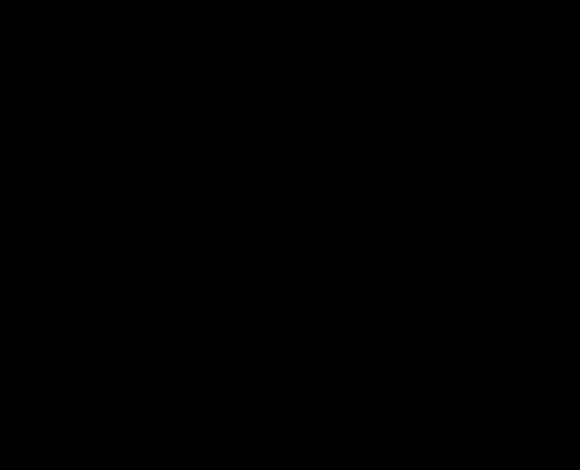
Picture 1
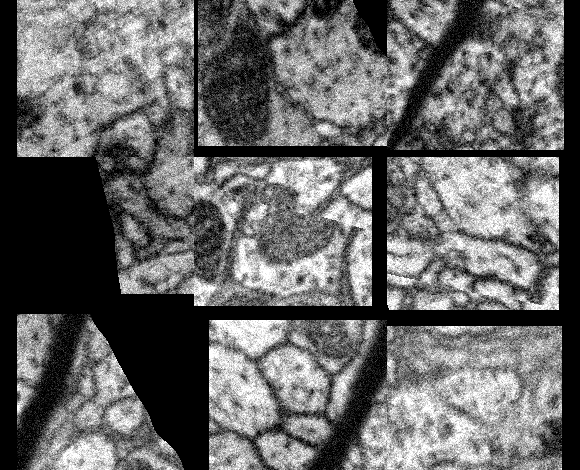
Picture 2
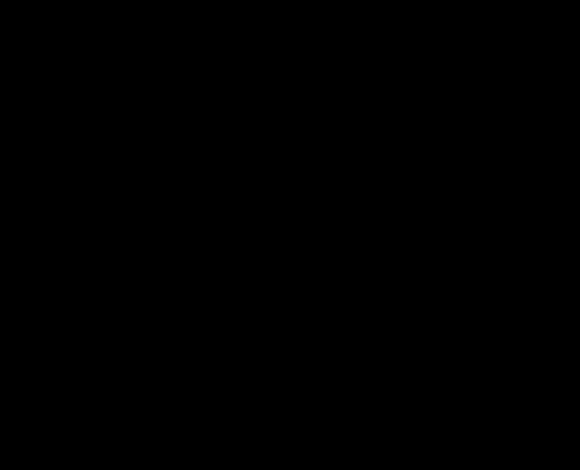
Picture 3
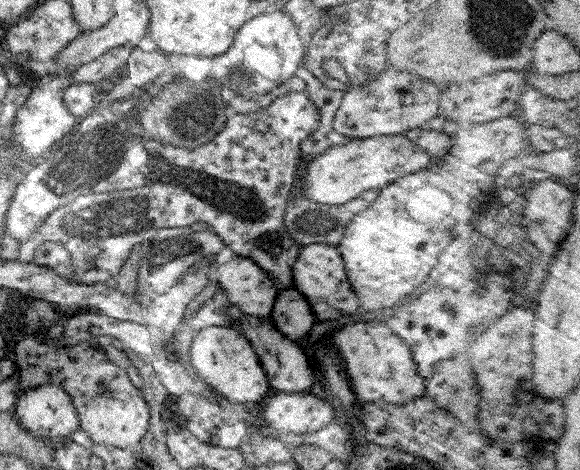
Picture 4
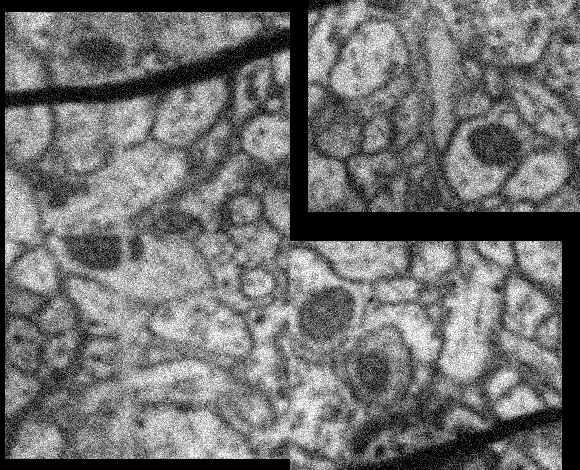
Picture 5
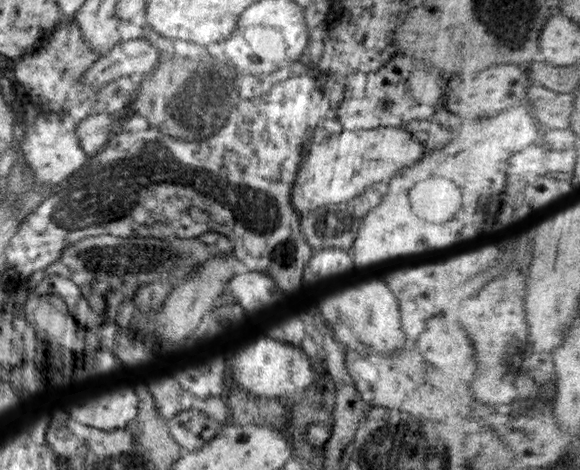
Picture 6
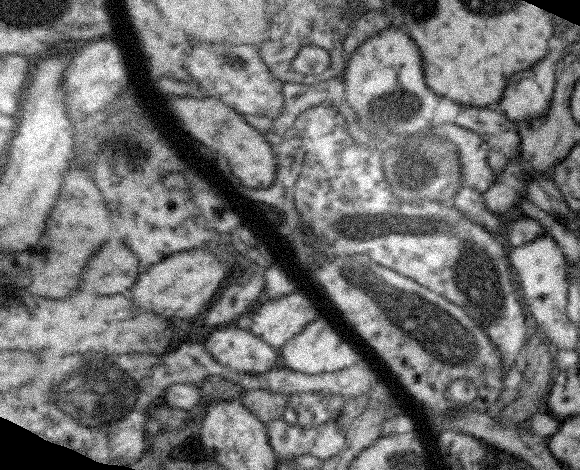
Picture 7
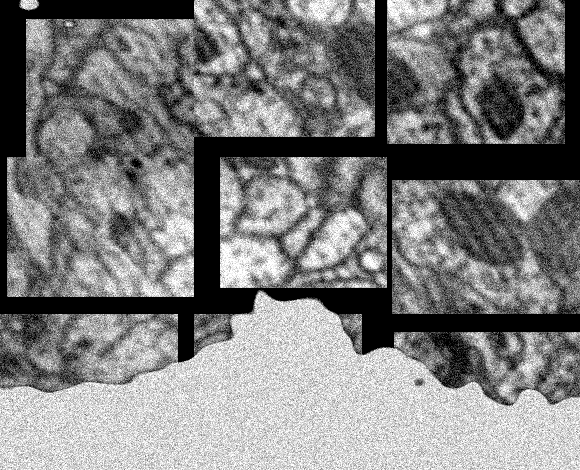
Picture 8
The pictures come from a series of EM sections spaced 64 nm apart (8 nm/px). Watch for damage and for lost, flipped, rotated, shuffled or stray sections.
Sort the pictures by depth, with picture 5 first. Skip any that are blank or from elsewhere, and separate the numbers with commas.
5, 7, 4, 6, 8, 2

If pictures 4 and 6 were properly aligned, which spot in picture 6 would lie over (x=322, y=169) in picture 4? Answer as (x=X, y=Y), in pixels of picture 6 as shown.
(x=327, y=163)

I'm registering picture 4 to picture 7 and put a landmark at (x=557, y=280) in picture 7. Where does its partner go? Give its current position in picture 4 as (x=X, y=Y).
(x=18, y=130)

